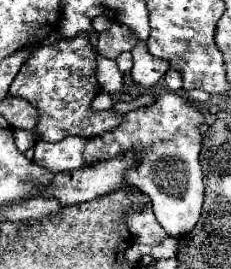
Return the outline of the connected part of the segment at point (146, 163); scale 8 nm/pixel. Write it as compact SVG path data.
M164 92L152 106L128 112L124 122L110 132L104 132L96 138L74 138L68 136L56 144L38 140L34 162L52 174L72 172L86 166L94 166L98 162L106 162L116 158L118 154L142 152L142 160L125 174L126 181L134 188L142 190L152 198L154 214L160 226L172 236L180 238L192 230L192 226L200 218L202 200L204 200L204 184L202 184L202 166L200 166L200 150L202 150L202 132L204 114L186 102L184 96L176 92Z

